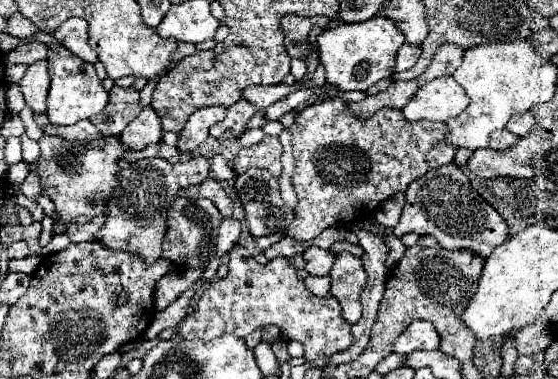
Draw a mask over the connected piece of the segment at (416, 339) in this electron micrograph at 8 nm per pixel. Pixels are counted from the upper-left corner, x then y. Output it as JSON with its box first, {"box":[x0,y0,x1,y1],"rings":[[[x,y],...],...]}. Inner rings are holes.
{"box":[395,321,439,355],"rings":[[[413,321],[403,335],[395,341],[395,353],[405,355],[413,351],[431,351],[439,349],[439,335],[435,333],[435,327],[427,321]]]}

